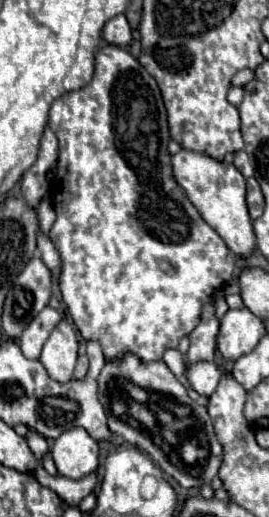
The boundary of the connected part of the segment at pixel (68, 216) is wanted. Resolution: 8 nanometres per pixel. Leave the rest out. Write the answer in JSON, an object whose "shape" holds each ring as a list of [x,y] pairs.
{"shape":[[[105,45],[97,51],[95,75],[91,83],[81,87],[79,91],[69,91],[53,101],[49,111],[49,127],[55,131],[59,139],[59,163],[55,179],[51,183],[51,203],[55,207],[57,219],[51,227],[49,239],[53,241],[63,259],[59,285],[69,315],[85,341],[99,339],[99,343],[103,343],[105,359],[115,359],[115,355],[123,355],[123,351],[135,351],[143,361],[159,361],[167,349],[177,349],[179,339],[195,329],[195,325],[199,323],[203,303],[207,303],[211,295],[221,289],[221,285],[231,281],[235,269],[235,257],[231,257],[225,241],[215,233],[215,229],[211,229],[201,219],[199,211],[195,211],[187,195],[183,195],[183,189],[175,183],[175,179],[171,179],[171,159],[169,159],[171,155],[167,151],[167,143],[171,137],[167,131],[167,113],[163,107],[159,87],[155,79],[139,65],[139,61],[129,51],[117,45]]]}

